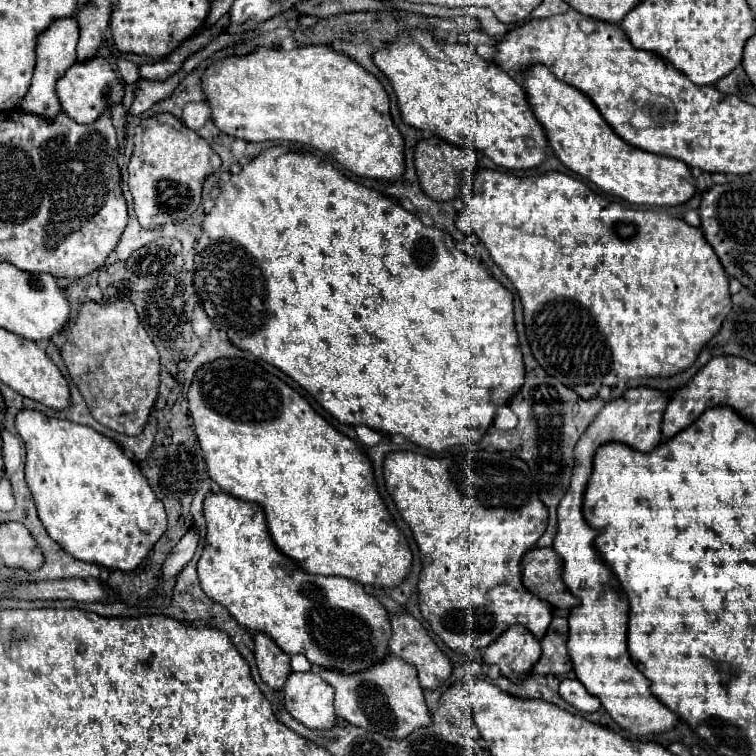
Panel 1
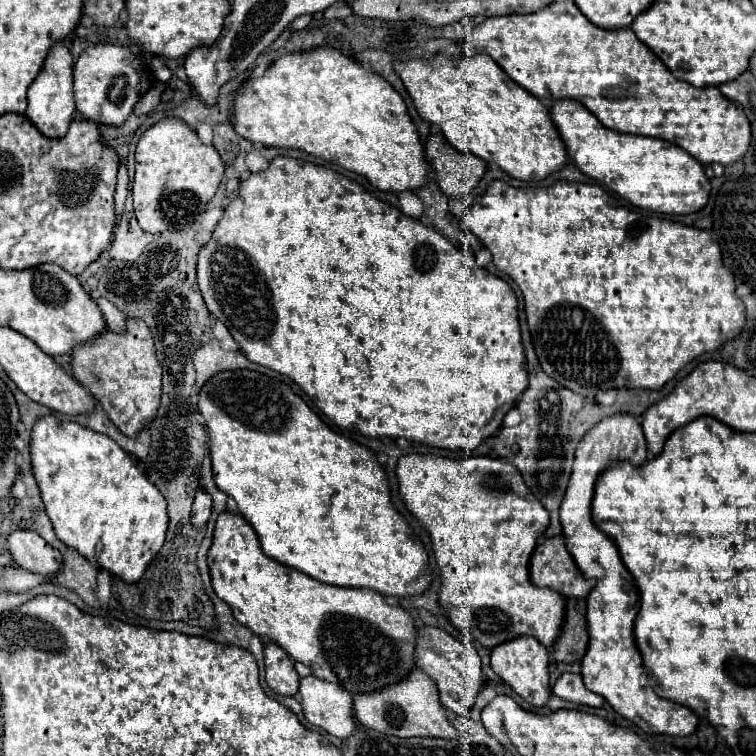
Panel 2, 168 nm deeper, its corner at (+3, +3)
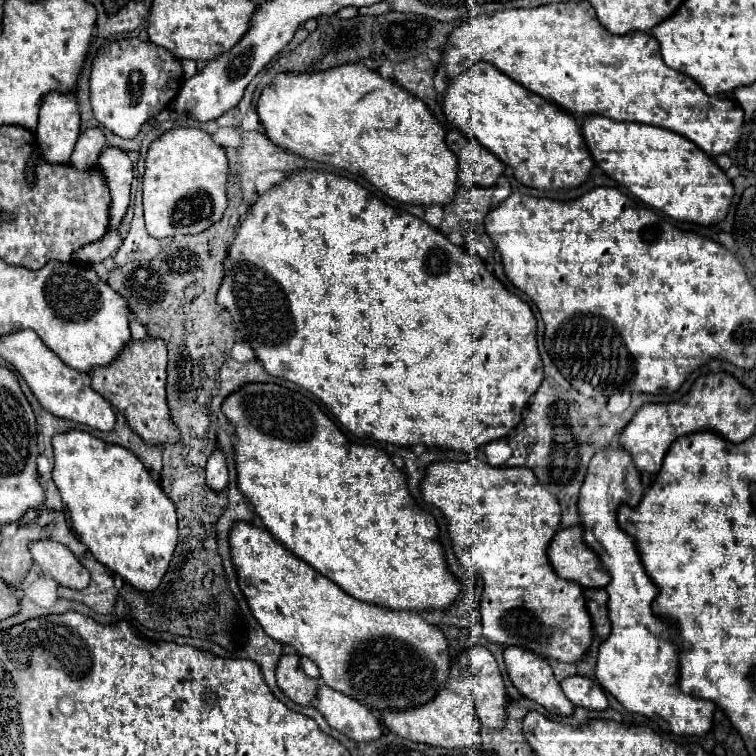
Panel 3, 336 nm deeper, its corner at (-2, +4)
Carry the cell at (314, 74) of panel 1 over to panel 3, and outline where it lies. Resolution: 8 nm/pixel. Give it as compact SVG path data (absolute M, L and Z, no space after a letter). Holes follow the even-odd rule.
M341 65L339 69L327 69L327 73L275 75L275 85L261 91L257 113L275 145L305 159L361 175L395 201L429 207L449 205L455 197L457 157L445 143L445 127L439 125L421 99L365 65Z

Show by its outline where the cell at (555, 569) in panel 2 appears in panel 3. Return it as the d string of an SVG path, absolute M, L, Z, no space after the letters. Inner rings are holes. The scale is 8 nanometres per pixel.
M567 527L555 533L549 545L549 559L563 579L573 579L585 589L607 585L607 569L583 541L583 527Z

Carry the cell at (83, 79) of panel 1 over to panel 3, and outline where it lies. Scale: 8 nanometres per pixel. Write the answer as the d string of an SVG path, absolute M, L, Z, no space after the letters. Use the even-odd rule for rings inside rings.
M109 41L95 57L91 71L91 107L95 119L119 137L135 139L141 127L161 113L183 85L183 67L173 53L151 41Z

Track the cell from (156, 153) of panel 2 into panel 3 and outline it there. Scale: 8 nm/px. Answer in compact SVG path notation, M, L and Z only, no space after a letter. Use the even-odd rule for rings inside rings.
M179 127L179 129L173 129L173 131L167 131L165 135L161 135L159 139L155 139L147 151L147 159L145 159L145 175L143 175L143 207L145 207L145 225L147 225L147 231L151 237L157 237L157 239L165 239L165 237L175 237L177 233L183 233L183 235L197 235L205 229L209 229L213 223L217 223L225 209L227 209L227 175L229 175L229 165L227 165L227 155L225 155L225 149L219 147L213 137L201 129L191 129L191 127Z

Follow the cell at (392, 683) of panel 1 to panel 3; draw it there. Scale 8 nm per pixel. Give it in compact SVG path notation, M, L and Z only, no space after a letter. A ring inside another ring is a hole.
M441 689L439 695L435 695L435 701L431 701L431 705L423 705L423 709L411 709L411 713L381 713L381 717L389 731L415 743L443 749L481 747L481 723L475 705L451 689Z

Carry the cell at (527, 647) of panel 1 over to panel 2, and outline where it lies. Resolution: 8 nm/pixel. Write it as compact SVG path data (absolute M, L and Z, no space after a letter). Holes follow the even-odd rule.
M518 636L514 640L502 642L496 648L492 648L492 670L508 684L512 686L512 690L522 696L528 704L532 706L542 706L548 696L550 696L550 688L548 688L548 648L542 646L536 638L532 636Z

